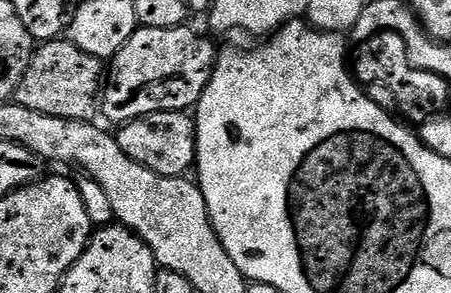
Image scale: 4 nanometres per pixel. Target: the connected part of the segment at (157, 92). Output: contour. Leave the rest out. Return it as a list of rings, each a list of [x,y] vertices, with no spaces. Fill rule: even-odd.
[[[182,26],[179,28],[143,28],[138,27],[135,34],[131,34],[131,38],[127,38],[127,42],[123,46],[123,50],[119,50],[119,54],[115,54],[113,59],[107,64],[107,79],[103,84],[103,91],[99,101],[99,112],[103,117],[113,123],[113,126],[120,126],[128,124],[131,120],[138,120],[147,114],[155,114],[156,112],[183,112],[186,110],[196,109],[199,98],[203,94],[203,90],[207,86],[207,82],[213,77],[213,65],[217,63],[219,55],[218,49],[213,49],[213,44],[205,36],[200,36],[197,32],[192,32],[189,26]]]

